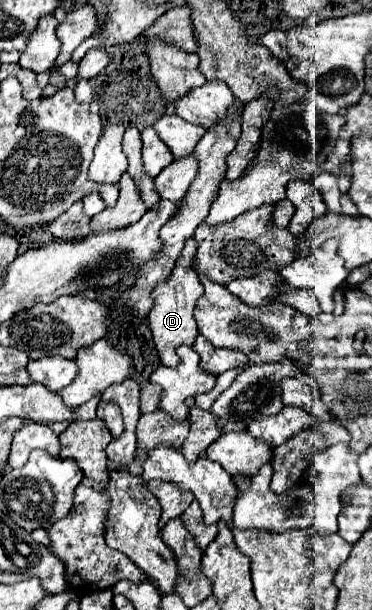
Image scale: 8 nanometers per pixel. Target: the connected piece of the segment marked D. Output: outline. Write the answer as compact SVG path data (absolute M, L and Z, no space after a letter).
M187 240L187 248L183 248L179 260L175 262L175 268L173 268L167 284L159 284L153 290L155 306L149 312L149 328L153 332L155 350L157 350L163 366L177 366L179 364L177 348L181 344L191 346L195 336L199 334L197 322L193 316L193 308L195 308L196 300L201 297L204 290L199 278L195 276L195 270L191 268L193 256L195 256L195 240Z

